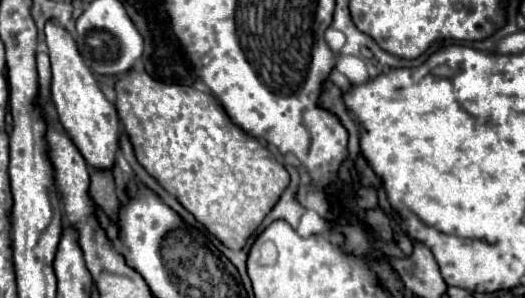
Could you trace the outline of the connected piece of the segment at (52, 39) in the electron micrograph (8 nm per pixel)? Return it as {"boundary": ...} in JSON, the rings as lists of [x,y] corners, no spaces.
{"boundary":[[[47,21],[43,33],[51,59],[51,103],[57,111],[59,123],[91,167],[111,169],[115,163],[115,151],[119,147],[117,109],[105,99],[93,73],[89,67],[85,67],[85,61],[81,59],[71,33],[55,21]]]}

